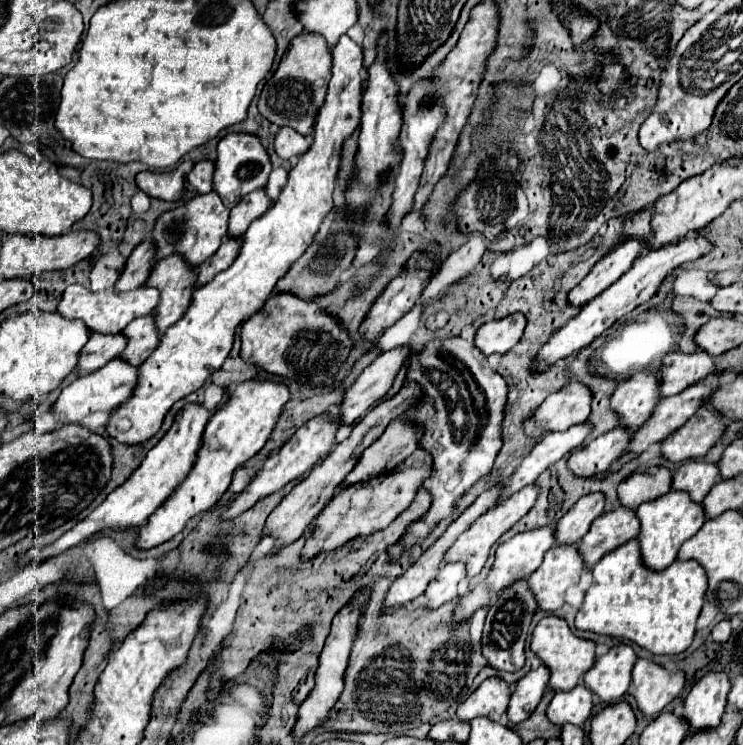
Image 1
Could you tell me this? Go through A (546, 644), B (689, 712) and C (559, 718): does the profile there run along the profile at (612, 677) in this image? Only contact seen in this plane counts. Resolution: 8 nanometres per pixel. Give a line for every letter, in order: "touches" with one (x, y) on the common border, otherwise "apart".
A: touches (590, 666)
B: apart
C: touches (589, 690)

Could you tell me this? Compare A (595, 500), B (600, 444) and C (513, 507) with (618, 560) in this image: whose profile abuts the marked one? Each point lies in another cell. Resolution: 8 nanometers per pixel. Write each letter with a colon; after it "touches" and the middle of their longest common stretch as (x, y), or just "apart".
A: apart
B: apart
C: apart

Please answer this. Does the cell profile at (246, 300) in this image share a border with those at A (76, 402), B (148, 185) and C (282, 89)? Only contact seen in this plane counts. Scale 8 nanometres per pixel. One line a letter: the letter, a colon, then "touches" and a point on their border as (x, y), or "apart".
A: touches (131, 391)
B: apart
C: touches (325, 93)

